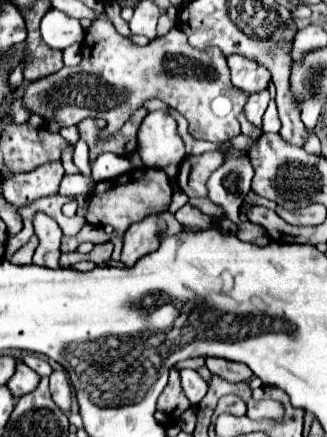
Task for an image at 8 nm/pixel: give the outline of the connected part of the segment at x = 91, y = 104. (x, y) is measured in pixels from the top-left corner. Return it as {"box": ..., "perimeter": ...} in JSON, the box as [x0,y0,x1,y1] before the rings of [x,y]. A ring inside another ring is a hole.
{"box":[21,18,249,144],"perimeter":[[[97,18],[87,30],[79,66],[61,68],[47,78],[31,82],[23,90],[21,102],[33,114],[41,114],[47,122],[57,120],[63,126],[79,124],[85,118],[103,118],[111,134],[151,98],[159,98],[183,114],[193,138],[221,144],[239,136],[237,116],[243,112],[249,94],[231,84],[229,66],[221,50],[217,54],[193,50],[179,28],[171,28],[147,46],[137,46],[121,36],[109,18]]]}

